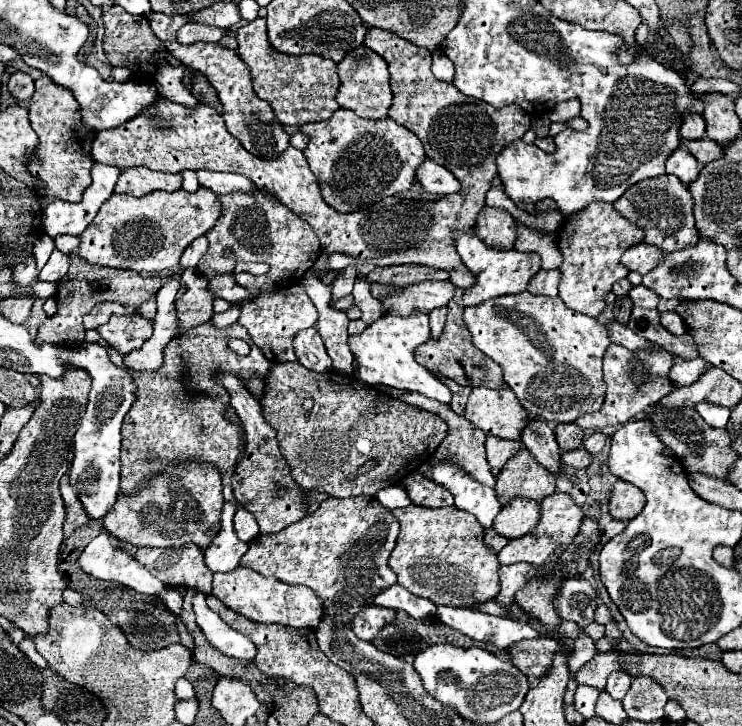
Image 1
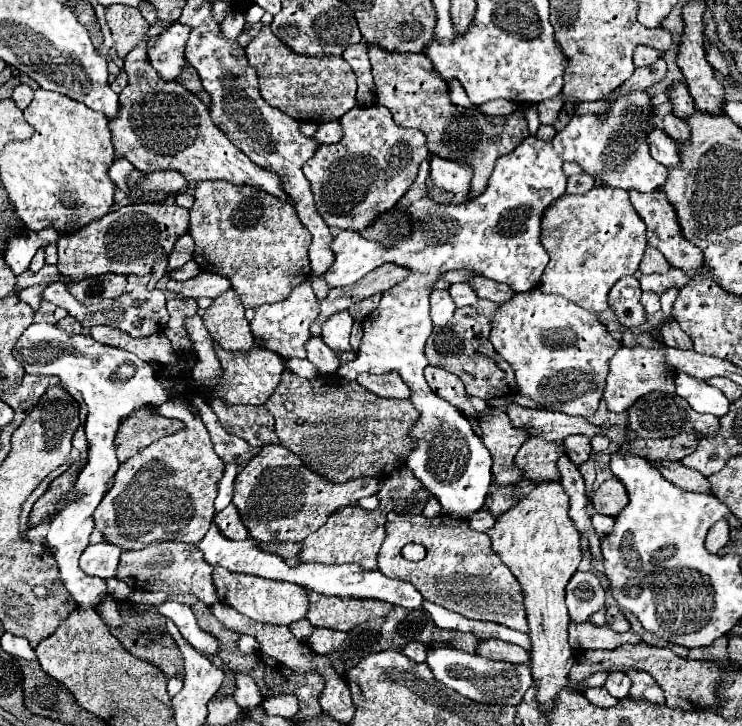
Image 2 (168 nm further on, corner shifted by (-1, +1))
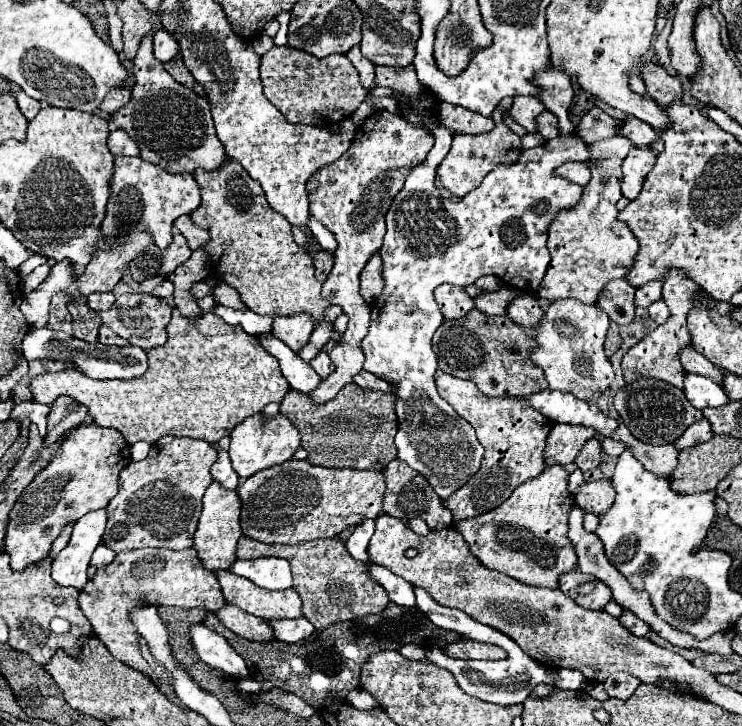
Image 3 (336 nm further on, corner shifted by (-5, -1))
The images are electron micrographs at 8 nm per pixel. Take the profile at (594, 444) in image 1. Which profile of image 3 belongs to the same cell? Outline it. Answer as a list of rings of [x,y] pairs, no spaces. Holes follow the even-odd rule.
[[[600,438],[600,442],[602,442],[602,450],[606,454],[610,454],[610,456],[620,456],[624,452],[624,448],[626,448],[622,442],[612,440],[612,438]]]

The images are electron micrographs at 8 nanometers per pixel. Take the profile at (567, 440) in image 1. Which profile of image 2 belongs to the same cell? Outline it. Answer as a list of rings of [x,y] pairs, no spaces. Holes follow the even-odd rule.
[[[572,434],[572,436],[564,438],[562,444],[564,444],[564,448],[566,448],[568,458],[570,458],[574,464],[582,464],[582,462],[586,462],[588,456],[592,454],[590,438],[586,438],[584,434]]]

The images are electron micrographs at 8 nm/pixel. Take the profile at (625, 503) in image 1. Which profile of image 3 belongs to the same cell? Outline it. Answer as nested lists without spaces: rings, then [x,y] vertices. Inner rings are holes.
[[[608,480],[584,482],[576,490],[576,504],[592,514],[604,514],[614,504],[614,488]]]

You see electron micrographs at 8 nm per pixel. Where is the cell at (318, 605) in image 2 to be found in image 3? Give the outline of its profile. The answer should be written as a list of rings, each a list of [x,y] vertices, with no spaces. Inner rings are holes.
[[[248,536],[238,540],[238,558],[240,560],[256,560],[266,556],[286,558],[292,566],[294,576],[294,590],[302,598],[304,616],[314,624],[316,630],[324,630],[330,624],[354,620],[366,614],[378,614],[388,606],[388,594],[382,586],[370,578],[368,566],[354,560],[346,546],[338,538],[326,540],[310,540],[294,546],[282,544],[262,544]]]

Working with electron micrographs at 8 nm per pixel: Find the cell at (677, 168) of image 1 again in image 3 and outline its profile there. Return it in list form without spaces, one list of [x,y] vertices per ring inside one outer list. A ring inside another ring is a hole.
[[[626,116],[624,120],[620,120],[620,128],[618,132],[626,138],[630,138],[638,148],[648,148],[646,142],[654,142],[654,138],[660,138],[658,132],[654,132],[652,126],[644,124],[642,120],[634,118],[634,116]]]

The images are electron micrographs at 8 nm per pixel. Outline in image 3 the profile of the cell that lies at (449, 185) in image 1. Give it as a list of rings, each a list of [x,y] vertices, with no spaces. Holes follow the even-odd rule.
[[[496,122],[496,126],[486,134],[454,134],[452,148],[448,156],[438,166],[438,178],[446,190],[450,190],[454,196],[464,198],[470,190],[474,190],[484,176],[494,170],[500,164],[514,164],[522,154],[520,136],[514,134],[504,122]]]

